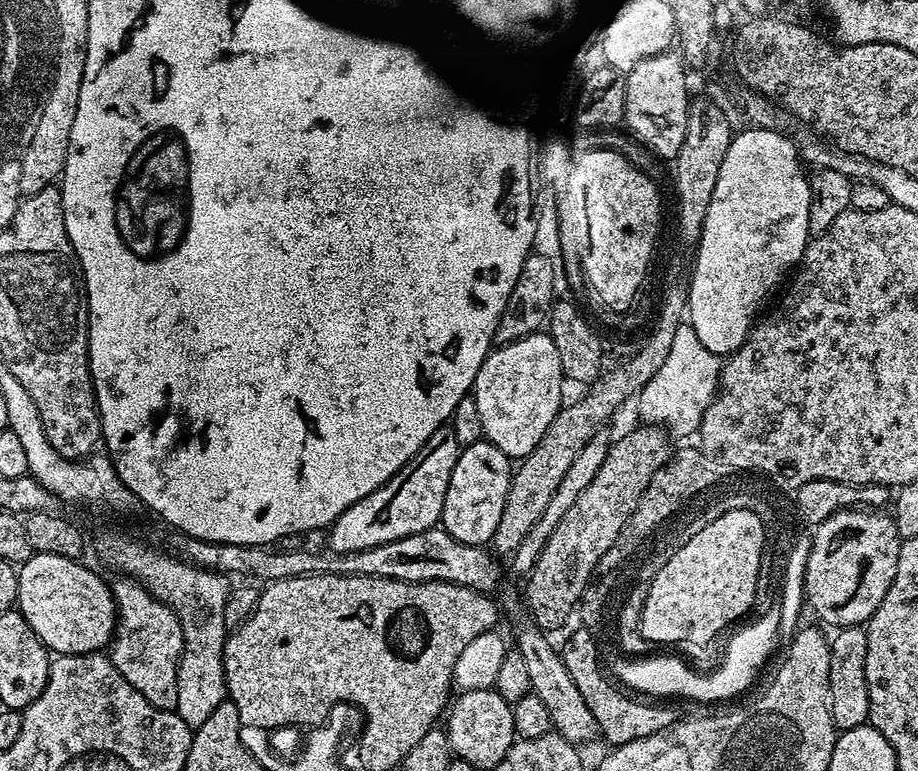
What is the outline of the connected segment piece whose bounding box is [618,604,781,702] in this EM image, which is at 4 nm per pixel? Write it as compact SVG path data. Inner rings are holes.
M772 604L768 612L752 624L736 630L730 656L722 656L721 662L712 670L712 674L702 674L680 659L662 653L658 658L648 657L641 662L623 663L618 666L620 676L628 680L631 691L652 698L668 698L664 696L682 696L700 702L716 702L744 691L756 678L767 662L774 646L779 643L781 608Z

